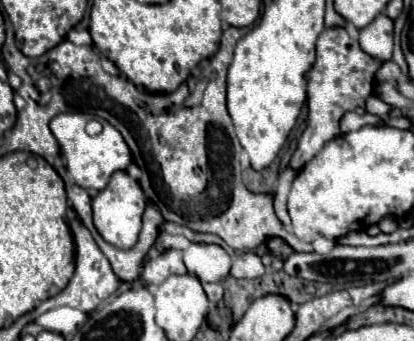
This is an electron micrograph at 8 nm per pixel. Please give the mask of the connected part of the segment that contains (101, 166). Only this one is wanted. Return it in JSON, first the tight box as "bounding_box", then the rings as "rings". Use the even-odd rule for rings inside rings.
{"bounding_box":[51,112,131,190],"rings":[[[71,112],[71,114],[59,114],[51,120],[51,132],[57,138],[63,156],[67,158],[67,170],[71,174],[77,186],[85,190],[103,190],[111,178],[113,172],[127,170],[131,164],[131,150],[125,144],[123,136],[113,128],[107,120],[101,120],[103,132],[97,136],[89,136],[85,132],[85,124],[92,118],[97,118],[92,114],[81,114],[81,112]]]}

